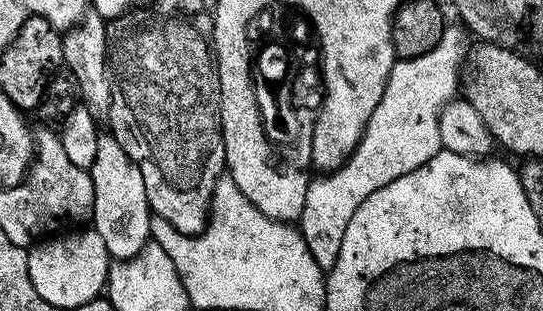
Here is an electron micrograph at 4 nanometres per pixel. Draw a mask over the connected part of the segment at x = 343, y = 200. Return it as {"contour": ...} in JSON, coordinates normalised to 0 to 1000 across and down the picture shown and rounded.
{"contour":[[[827,77],[794,167],[726,196],[705,309],[691,360],[683,360],[683,386],[657,479],[626,540],[571,582],[551,736],[593,875],[613,865],[624,797],[632,797],[632,746],[639,746],[639,720],[646,720],[646,695],[654,695],[661,656],[669,656],[683,617],[698,617],[698,605],[720,592],[720,579],[764,553],[764,540],[786,527],[794,502],[814,482],[808,373],[814,347],[843,312],[842,235],[849,225],[849,196],[855,203],[860,186],[856,122],[855,84]]]}

